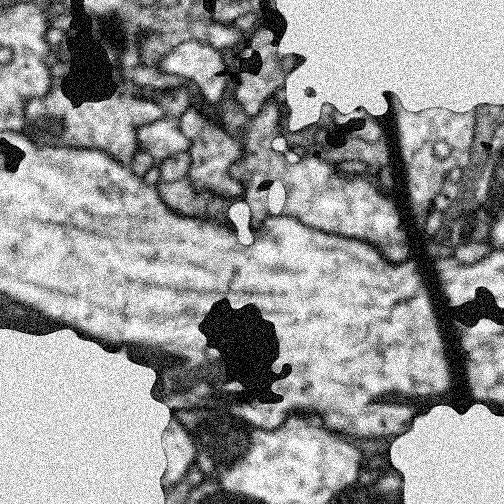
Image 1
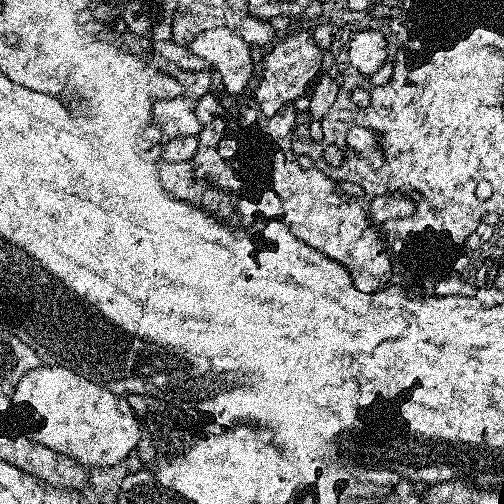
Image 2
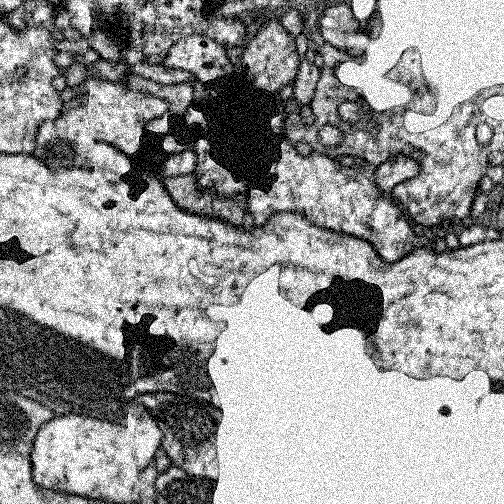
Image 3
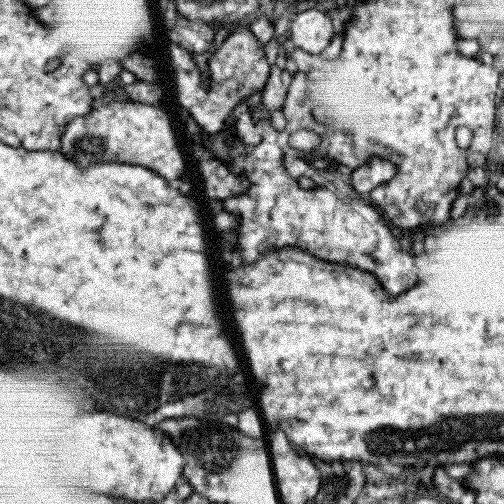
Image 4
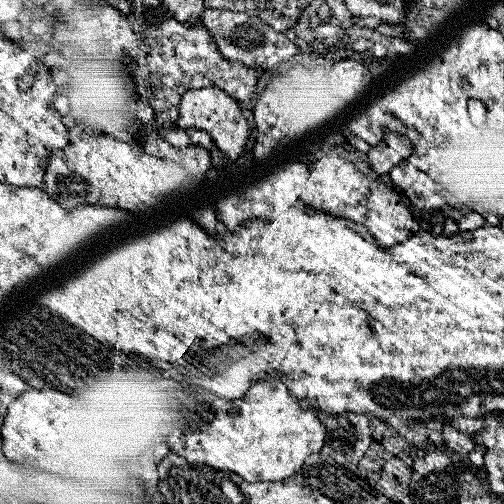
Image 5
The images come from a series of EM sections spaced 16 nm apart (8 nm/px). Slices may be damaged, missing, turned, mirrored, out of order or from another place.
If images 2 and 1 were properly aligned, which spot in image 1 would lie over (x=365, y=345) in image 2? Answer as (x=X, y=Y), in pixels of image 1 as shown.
(x=379, y=312)

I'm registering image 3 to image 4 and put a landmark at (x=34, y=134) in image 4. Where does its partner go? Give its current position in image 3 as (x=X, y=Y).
(x=7, y=138)

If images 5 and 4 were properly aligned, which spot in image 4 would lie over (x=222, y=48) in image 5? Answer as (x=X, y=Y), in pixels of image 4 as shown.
(x=181, y=6)

